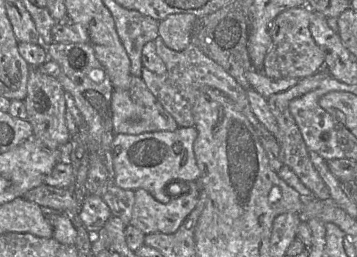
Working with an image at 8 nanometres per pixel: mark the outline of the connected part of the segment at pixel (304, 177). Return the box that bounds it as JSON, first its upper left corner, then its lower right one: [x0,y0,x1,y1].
[267,68,331,200]

